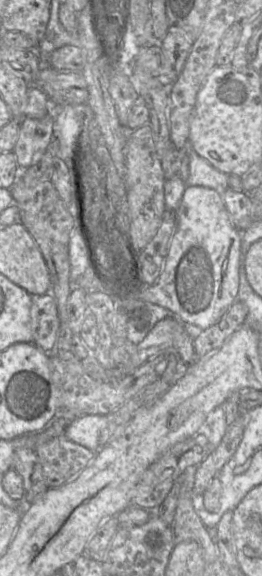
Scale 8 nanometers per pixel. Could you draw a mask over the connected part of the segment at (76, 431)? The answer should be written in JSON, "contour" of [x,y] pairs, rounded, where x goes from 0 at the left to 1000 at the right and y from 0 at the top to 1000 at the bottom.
{"contour":[[[313,720],[256,734],[244,755],[275,767],[370,785],[382,752],[401,740],[405,720]]]}

